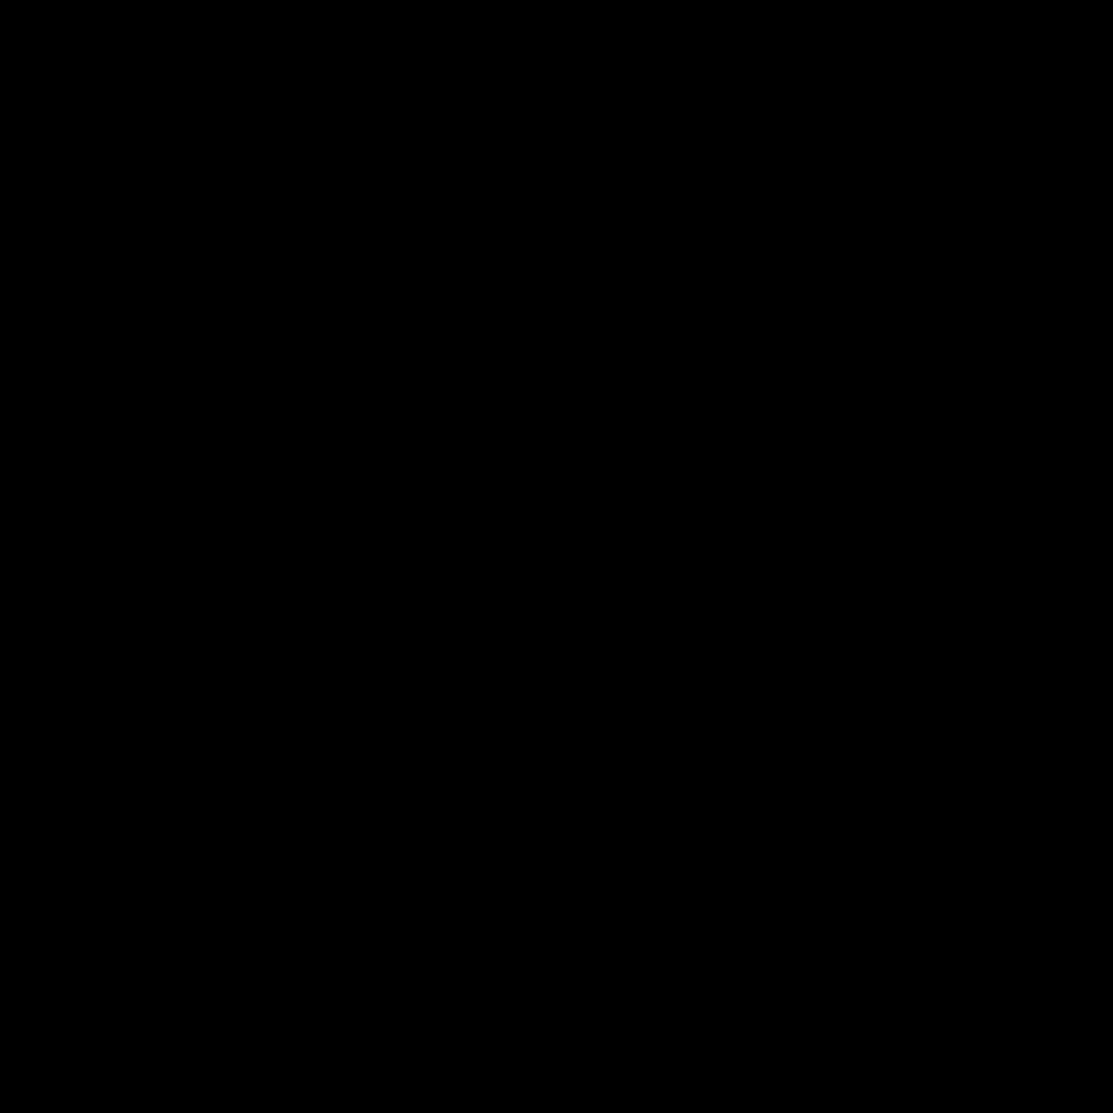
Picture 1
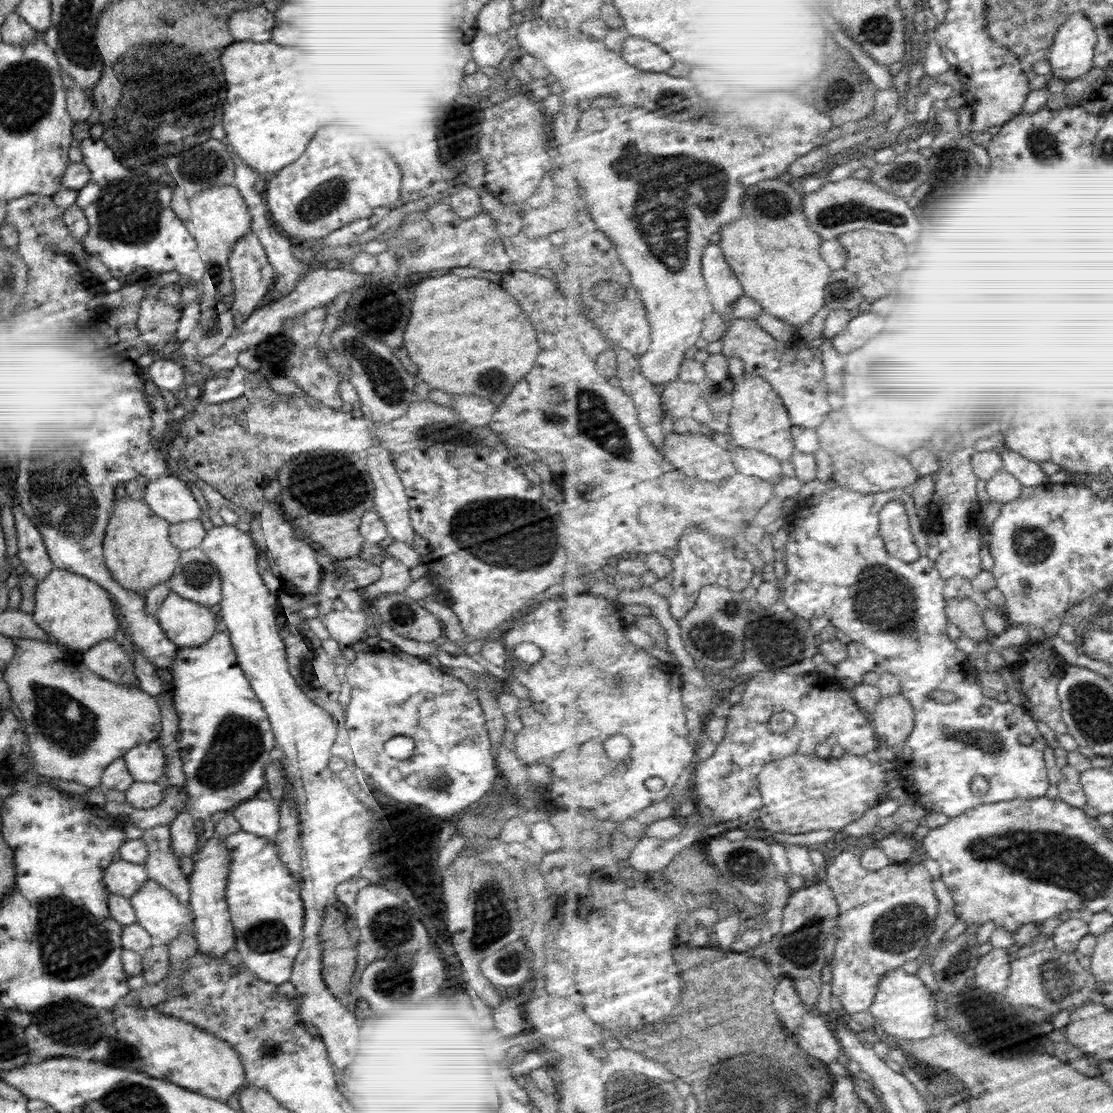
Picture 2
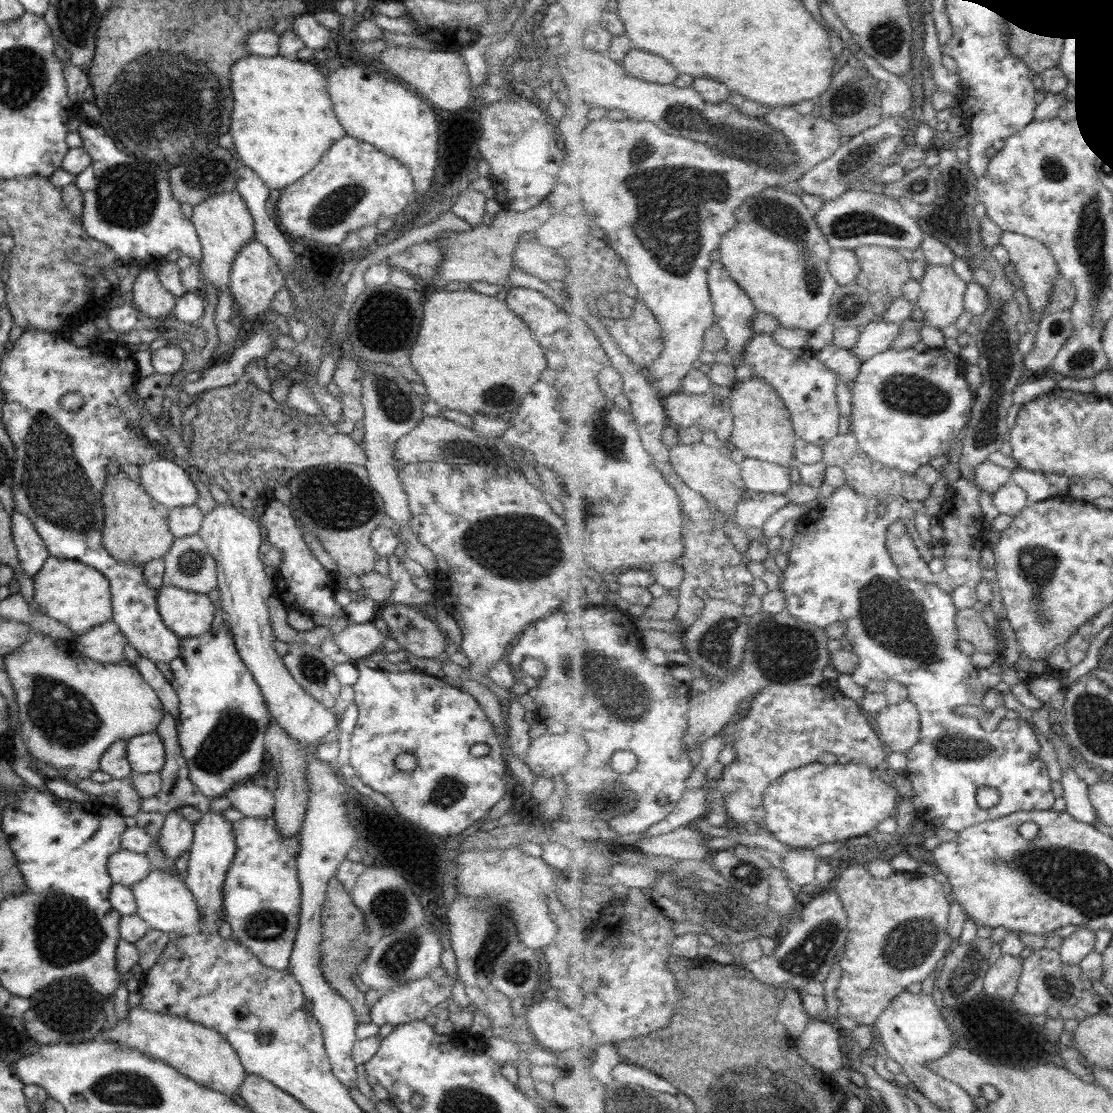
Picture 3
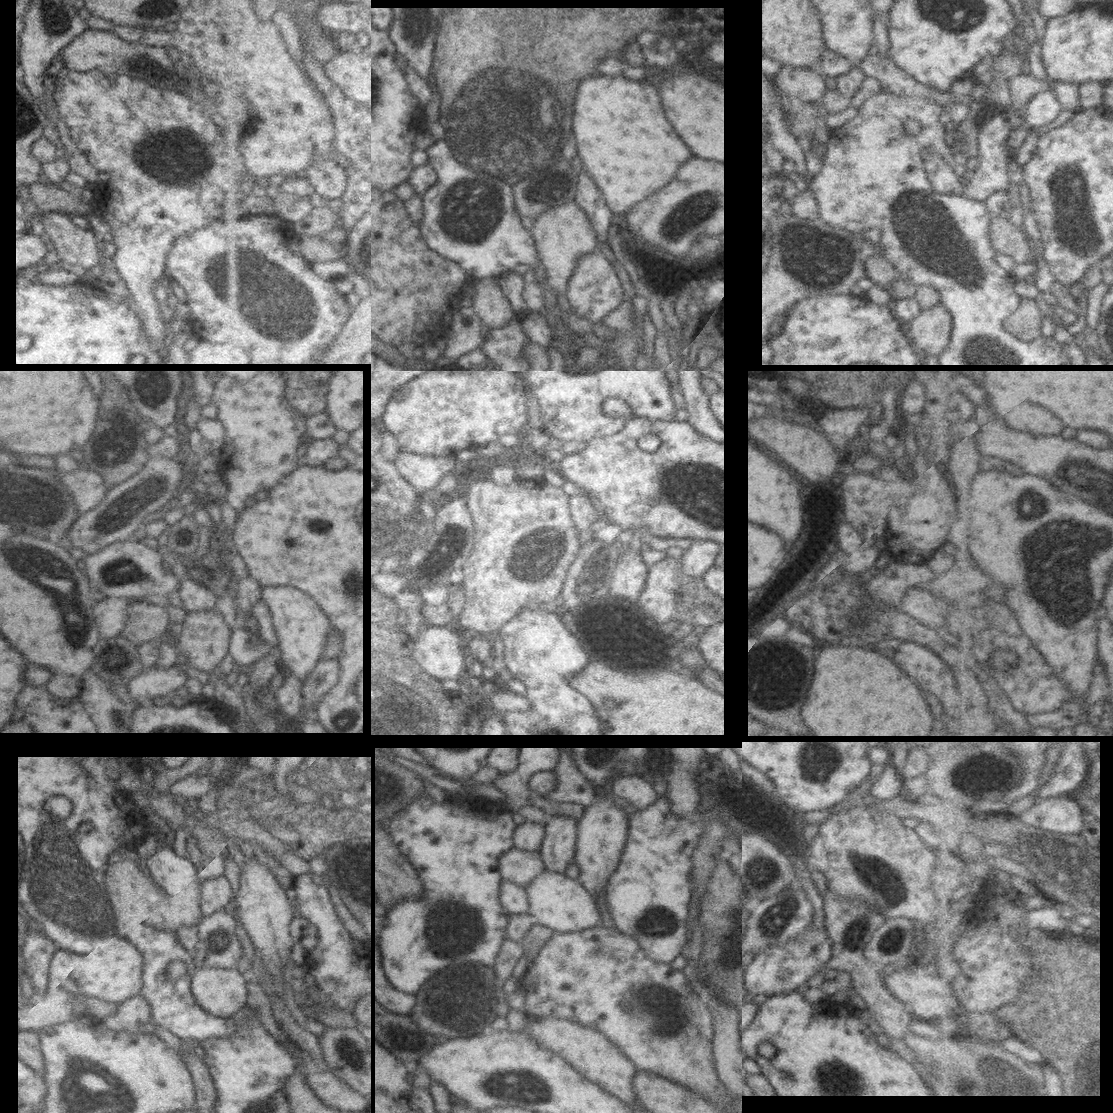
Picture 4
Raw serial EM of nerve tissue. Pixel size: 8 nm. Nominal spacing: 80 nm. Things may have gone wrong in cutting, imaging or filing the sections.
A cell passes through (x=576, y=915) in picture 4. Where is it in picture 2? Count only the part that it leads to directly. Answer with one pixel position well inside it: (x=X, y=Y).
(x=157, y=911)

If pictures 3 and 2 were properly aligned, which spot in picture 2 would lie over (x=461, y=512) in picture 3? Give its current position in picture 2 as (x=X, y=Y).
(x=456, y=498)

